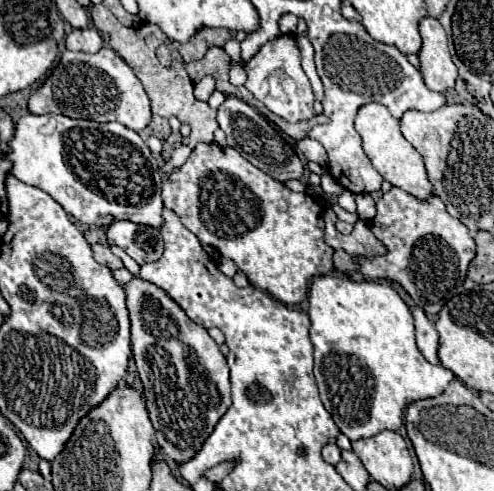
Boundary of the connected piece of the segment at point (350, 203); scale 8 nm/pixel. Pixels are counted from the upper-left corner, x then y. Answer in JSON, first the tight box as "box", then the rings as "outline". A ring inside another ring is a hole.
{"box":[337,191,355,213],"outline":[[[343,191],[339,197],[337,197],[337,205],[343,207],[345,211],[349,213],[355,213],[355,195],[351,191]]]}

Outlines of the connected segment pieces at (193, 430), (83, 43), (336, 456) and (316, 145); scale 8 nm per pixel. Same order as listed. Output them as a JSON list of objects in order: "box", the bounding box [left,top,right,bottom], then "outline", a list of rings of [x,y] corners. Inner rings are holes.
[{"box":[123,277,231,463],"outline":[[[133,277],[123,287],[131,319],[131,349],[157,443],[177,463],[189,461],[231,407],[227,361],[207,329],[193,323],[161,287],[141,277]]]},{"box":[67,27,103,53],"outline":[[[95,27],[87,29],[73,29],[67,35],[67,49],[69,51],[83,51],[83,53],[97,53],[103,47],[103,39]]]},{"box":[321,445,341,465],"outline":[[[327,445],[323,451],[321,451],[323,459],[329,463],[329,465],[337,465],[339,459],[341,459],[341,451],[337,445]]]},{"box":[297,137,327,165],"outline":[[[307,137],[307,139],[297,141],[297,147],[303,151],[305,159],[315,161],[315,163],[319,163],[319,165],[327,165],[327,151],[325,151],[325,147],[323,147],[319,141]]]}]

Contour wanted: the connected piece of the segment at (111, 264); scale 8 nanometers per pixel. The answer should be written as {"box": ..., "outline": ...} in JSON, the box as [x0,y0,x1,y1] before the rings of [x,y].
{"box":[91,243,123,269],"outline":[[[93,243],[93,245],[91,245],[91,251],[93,251],[93,255],[95,255],[95,261],[97,261],[97,263],[103,263],[103,265],[105,265],[105,267],[109,267],[109,269],[121,269],[121,267],[123,267],[121,259],[119,259],[119,257],[115,257],[107,245]]]}

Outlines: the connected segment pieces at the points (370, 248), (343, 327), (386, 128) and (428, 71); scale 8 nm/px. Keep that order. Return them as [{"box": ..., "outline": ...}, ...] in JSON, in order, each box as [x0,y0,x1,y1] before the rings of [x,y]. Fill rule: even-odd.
[{"box":[324,204,387,259],"outline":[[[328,204],[324,211],[325,241],[333,249],[343,249],[349,255],[357,255],[357,257],[365,257],[365,259],[373,259],[373,257],[387,253],[387,247],[383,247],[383,243],[379,243],[379,239],[375,239],[375,235],[367,227],[367,223],[359,221],[351,235],[341,235],[335,229],[335,218],[337,217],[331,205]]]},{"box":[309,275,455,441],"outline":[[[319,275],[311,283],[309,291],[309,319],[311,319],[311,343],[315,347],[315,381],[323,407],[331,413],[335,425],[351,441],[373,437],[379,431],[397,431],[403,425],[407,405],[437,397],[455,379],[455,375],[443,367],[431,365],[415,343],[413,315],[399,293],[389,283],[377,281],[351,281],[337,275]]]},{"box":[355,103,433,199],"outline":[[[367,103],[359,107],[355,117],[355,129],[361,135],[363,151],[373,163],[373,167],[379,171],[379,175],[389,181],[391,185],[415,195],[417,199],[429,199],[433,195],[433,185],[427,179],[427,171],[423,165],[423,157],[419,151],[401,135],[399,121],[383,107],[381,103]]]},{"box":[417,15,457,93],"outline":[[[429,15],[419,21],[419,33],[423,37],[423,45],[417,53],[419,71],[429,89],[443,93],[451,89],[457,79],[457,67],[449,55],[447,35],[441,23]]]}]

